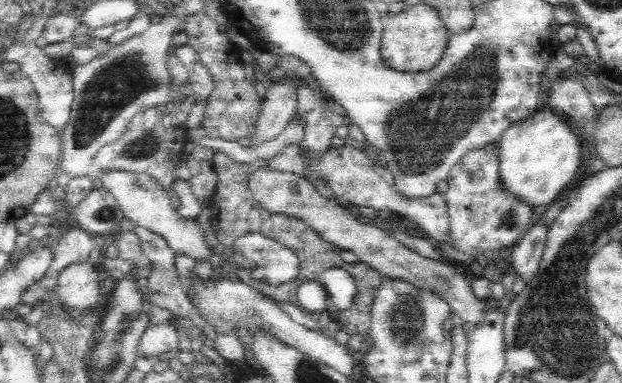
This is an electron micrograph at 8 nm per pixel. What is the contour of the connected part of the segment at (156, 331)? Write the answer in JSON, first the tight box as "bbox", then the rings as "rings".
{"bbox":[139,322,178,360],"rings":[[[171,322],[150,325],[143,332],[139,348],[143,353],[143,358],[149,360],[156,360],[163,353],[177,350],[178,336],[176,327]]]}

